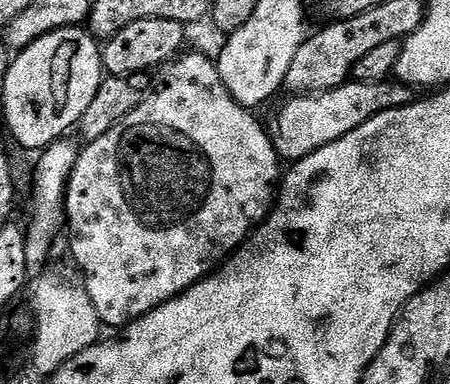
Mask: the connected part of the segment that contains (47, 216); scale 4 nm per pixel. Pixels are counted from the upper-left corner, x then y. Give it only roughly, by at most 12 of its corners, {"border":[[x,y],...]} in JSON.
{"border":[[78,141],[38,155],[25,222],[25,260],[44,273],[67,224]]}

